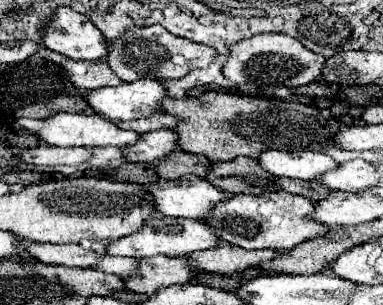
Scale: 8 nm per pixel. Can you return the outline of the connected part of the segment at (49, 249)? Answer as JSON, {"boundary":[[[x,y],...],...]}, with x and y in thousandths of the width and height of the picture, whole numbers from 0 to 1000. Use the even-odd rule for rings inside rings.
{"boundary":[[[84,797],[68,830],[78,830],[78,843],[89,843],[94,856],[167,875],[251,875],[256,856],[256,836],[245,836],[245,823],[230,823],[198,797]]]}

